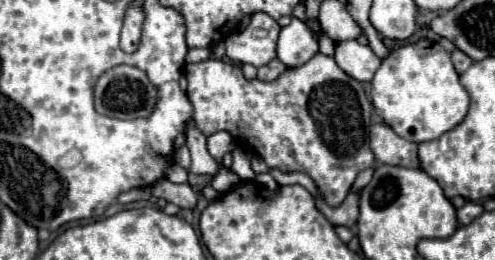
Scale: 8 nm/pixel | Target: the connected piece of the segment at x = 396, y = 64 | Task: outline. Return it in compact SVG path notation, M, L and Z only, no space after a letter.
M409 43L393 49L391 55L381 61L371 81L371 97L375 113L391 125L399 137L415 143L433 141L455 129L469 109L469 93L459 83L451 55L439 43Z

